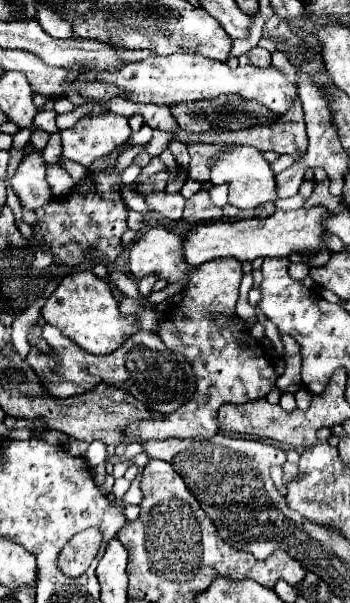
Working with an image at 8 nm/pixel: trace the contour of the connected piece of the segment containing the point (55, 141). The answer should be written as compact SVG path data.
M58 132L50 135L47 145L42 150L43 158L48 163L57 163L57 158L62 153L61 138Z

